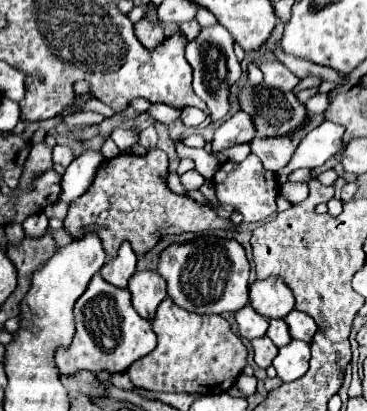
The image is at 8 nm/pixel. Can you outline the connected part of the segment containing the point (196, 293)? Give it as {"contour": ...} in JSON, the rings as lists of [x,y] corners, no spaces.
{"contour":[[[198,237],[184,245],[170,245],[160,253],[158,273],[166,279],[170,299],[194,313],[238,311],[248,303],[250,265],[244,247],[234,239]]]}

